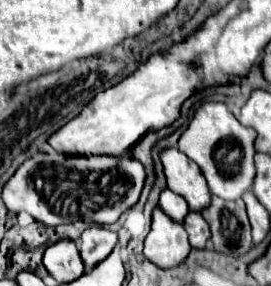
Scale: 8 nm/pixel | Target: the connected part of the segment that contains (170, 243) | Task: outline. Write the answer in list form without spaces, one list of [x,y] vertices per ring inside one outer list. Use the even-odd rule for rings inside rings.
[[[155,207],[151,231],[145,237],[145,257],[161,269],[171,269],[177,267],[189,251],[191,245],[183,225],[163,213],[161,207]]]

